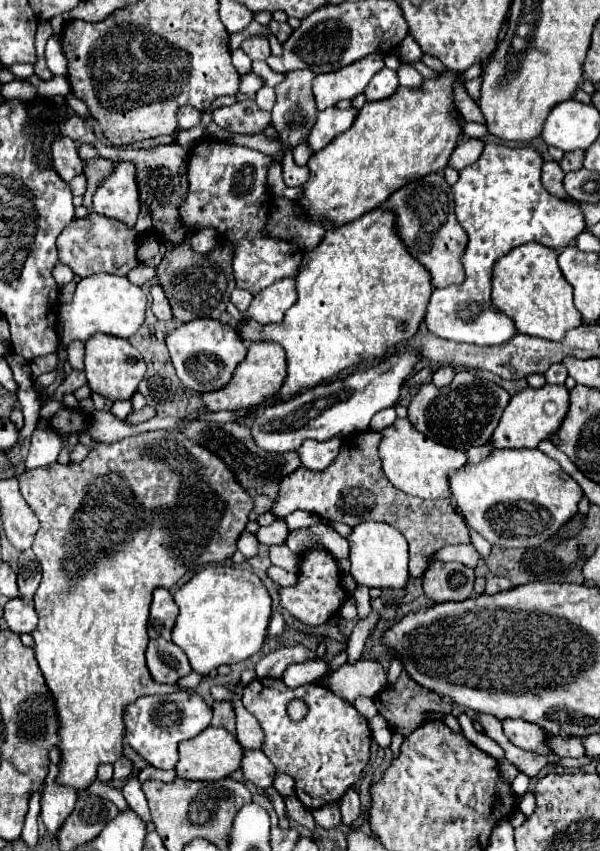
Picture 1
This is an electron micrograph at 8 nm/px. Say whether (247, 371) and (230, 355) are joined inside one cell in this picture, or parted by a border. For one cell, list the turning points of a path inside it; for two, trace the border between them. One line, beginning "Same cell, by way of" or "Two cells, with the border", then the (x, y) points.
Two cells, with the border (201, 395), (206, 392), (221, 390), (224, 386), (228, 385), (228, 382), (233, 378), (236, 368), (246, 358), (249, 342)

